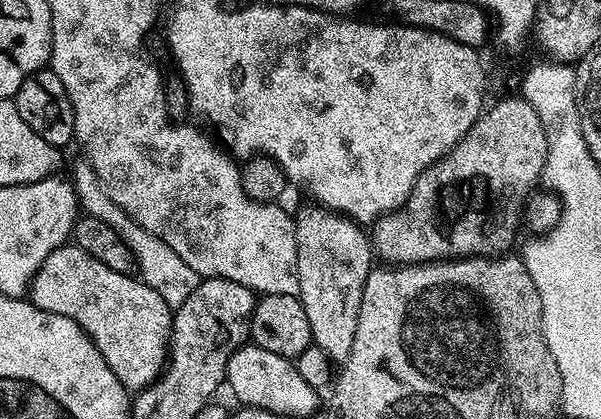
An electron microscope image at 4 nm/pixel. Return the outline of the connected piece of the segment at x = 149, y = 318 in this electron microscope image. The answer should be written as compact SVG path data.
M68 243L50 253L45 263L41 263L37 275L31 280L29 300L37 307L41 307L41 311L65 315L65 319L77 322L99 348L113 375L117 375L117 379L128 391L146 389L147 386L154 385L155 380L163 375L171 344L173 309L153 287L138 276L130 277L121 271L113 271L113 267L97 263L93 255L85 255L85 251L78 249L74 243Z

